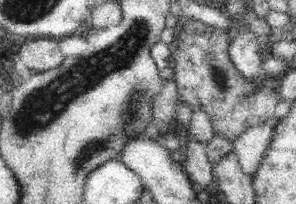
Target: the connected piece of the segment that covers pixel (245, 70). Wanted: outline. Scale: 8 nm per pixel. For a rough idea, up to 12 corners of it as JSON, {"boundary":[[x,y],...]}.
{"boundary":[[243,29],[228,47],[233,67],[243,79],[264,72],[256,35]]}

